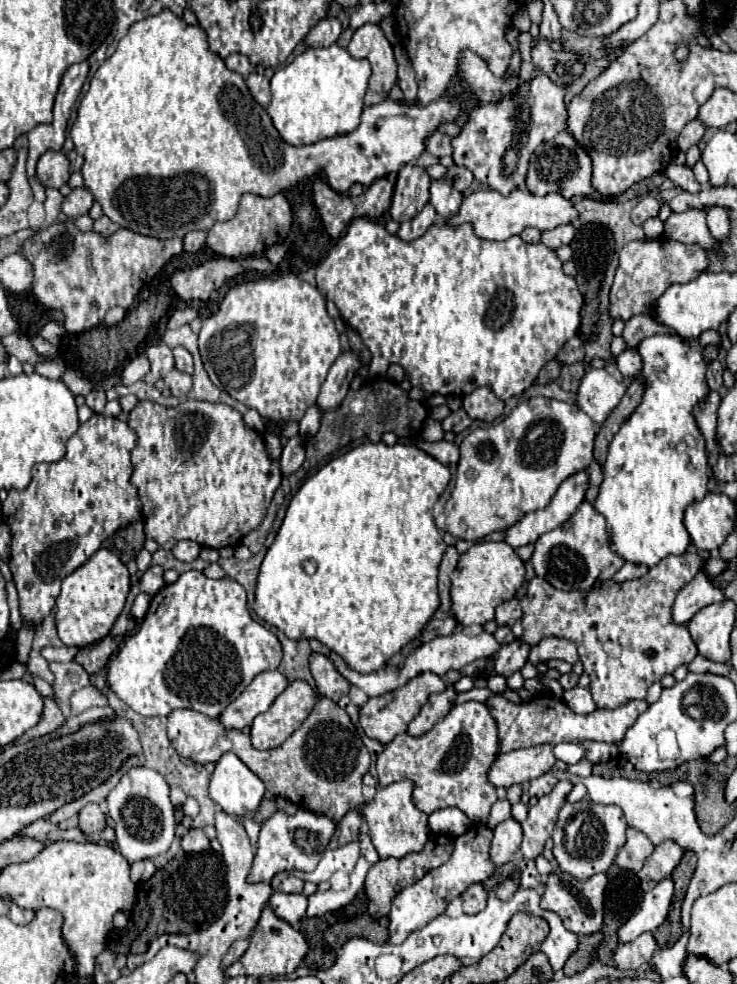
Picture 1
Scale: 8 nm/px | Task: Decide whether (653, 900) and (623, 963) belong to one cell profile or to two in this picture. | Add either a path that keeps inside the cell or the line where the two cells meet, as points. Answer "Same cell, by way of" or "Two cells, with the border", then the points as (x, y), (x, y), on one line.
Two cells, with the border (618, 945), (626, 944), (627, 942), (632, 942), (633, 940), (635, 940), (635, 938), (638, 938), (641, 934), (644, 934), (645, 932), (653, 933)

